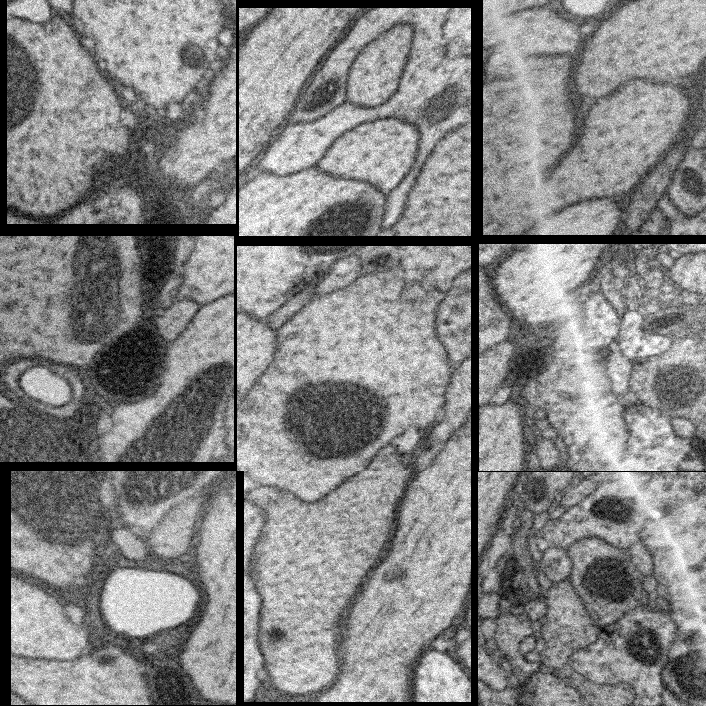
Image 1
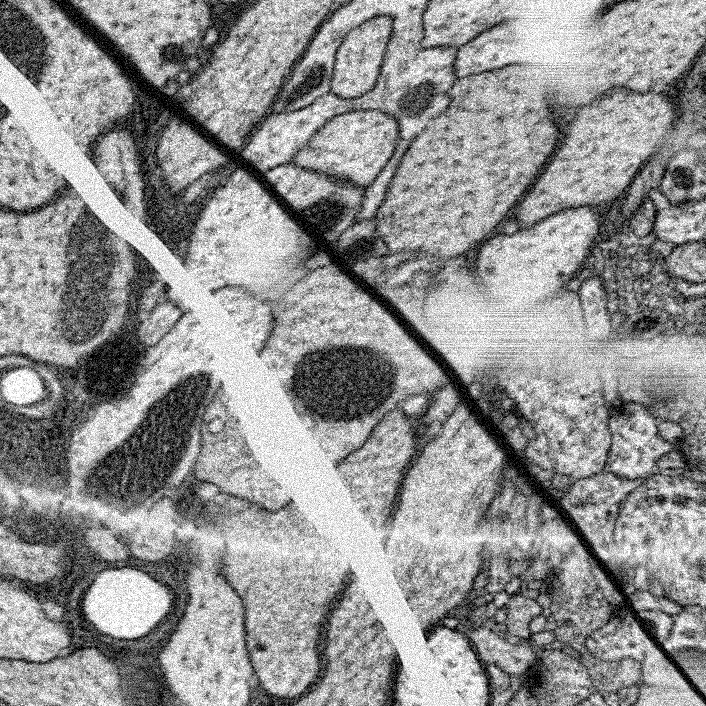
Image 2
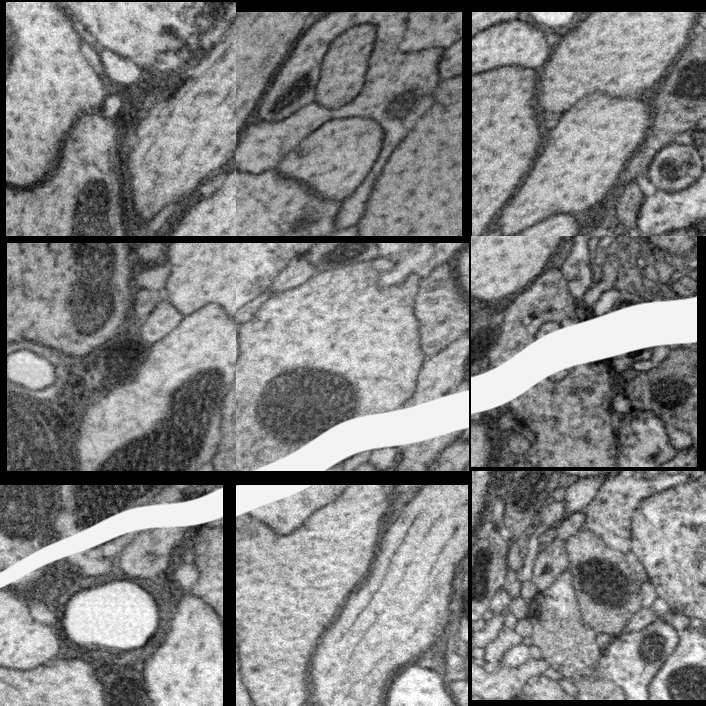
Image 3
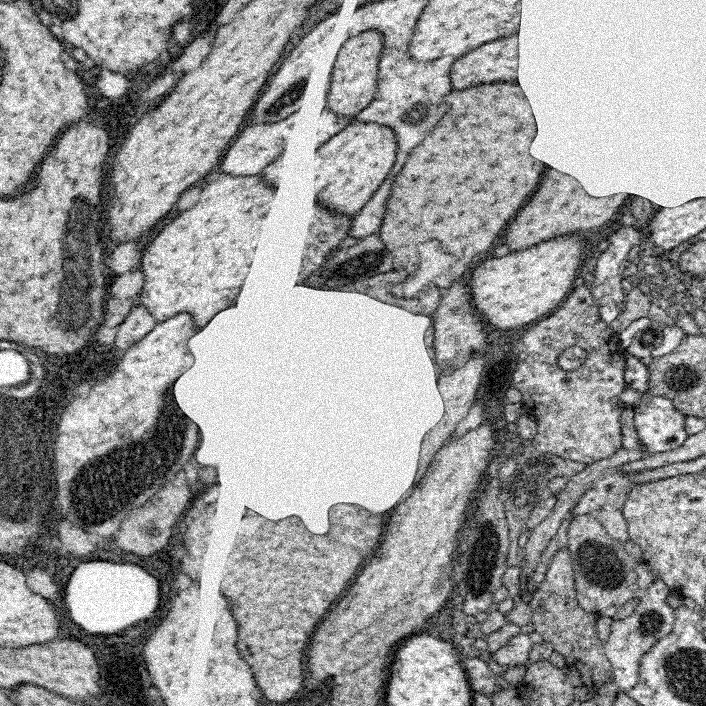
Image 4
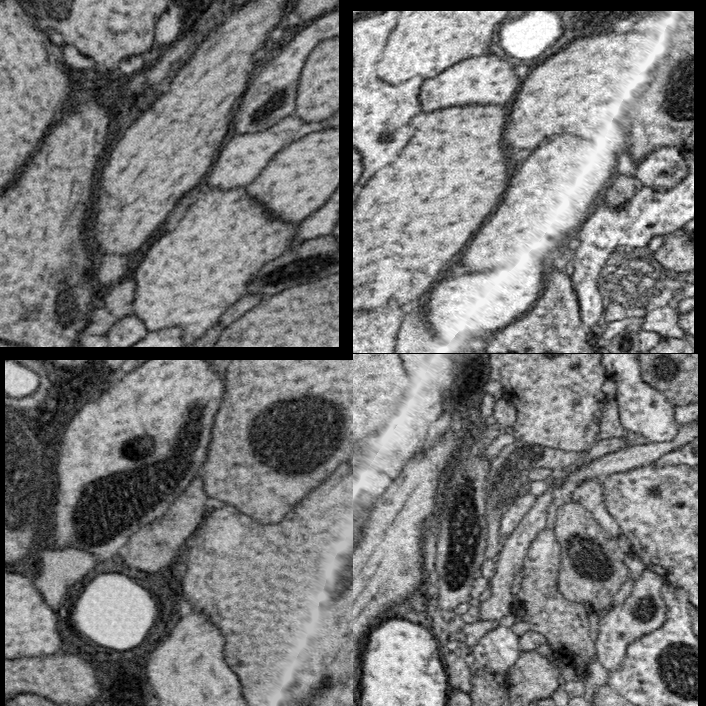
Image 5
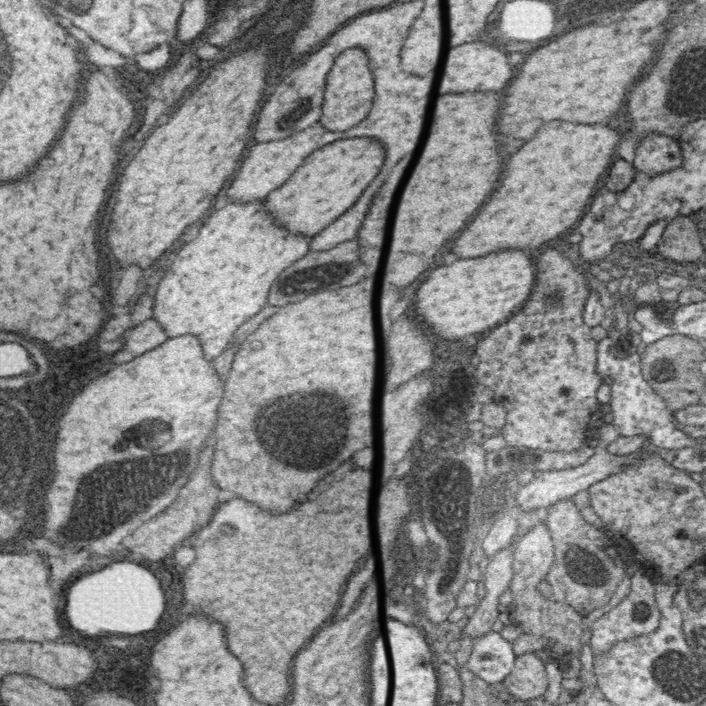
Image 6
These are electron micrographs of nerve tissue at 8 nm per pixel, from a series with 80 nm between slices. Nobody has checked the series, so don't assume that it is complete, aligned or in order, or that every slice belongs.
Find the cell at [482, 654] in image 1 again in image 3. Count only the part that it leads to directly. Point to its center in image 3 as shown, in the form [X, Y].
[507, 684]

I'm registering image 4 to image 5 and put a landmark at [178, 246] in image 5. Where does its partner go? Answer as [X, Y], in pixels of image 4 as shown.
[179, 242]

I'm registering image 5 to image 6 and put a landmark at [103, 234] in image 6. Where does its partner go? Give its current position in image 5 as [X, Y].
[77, 233]

